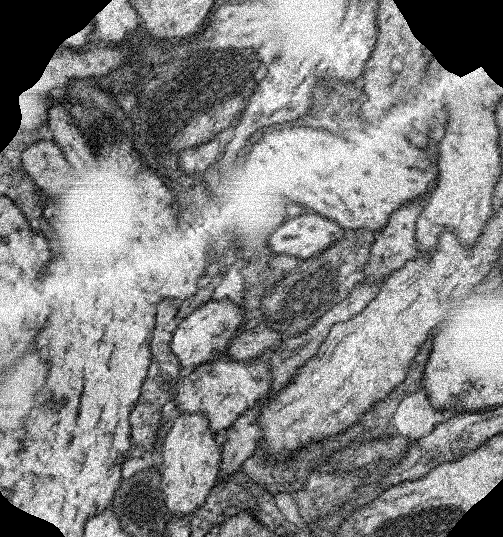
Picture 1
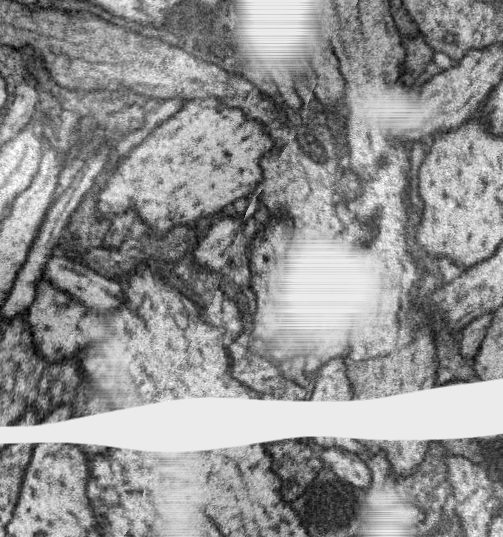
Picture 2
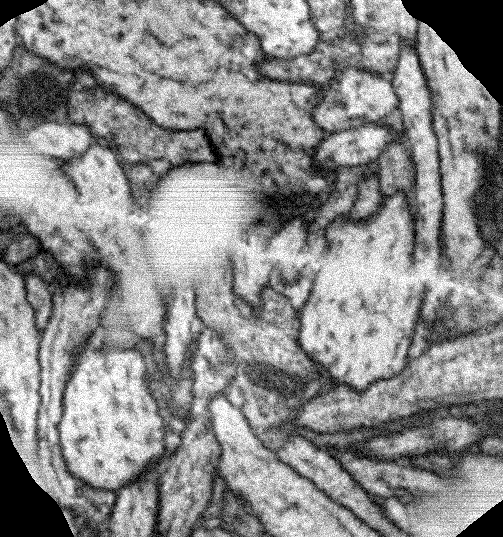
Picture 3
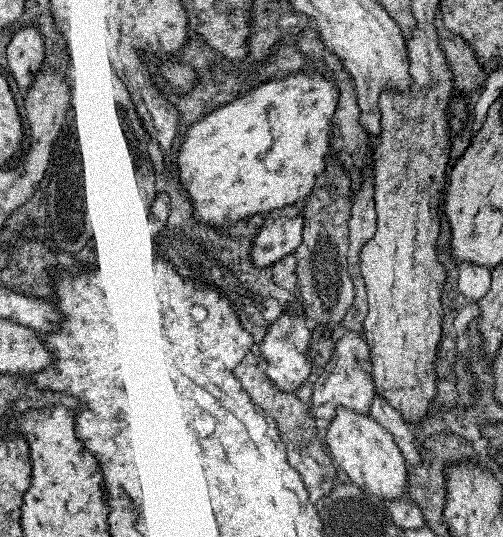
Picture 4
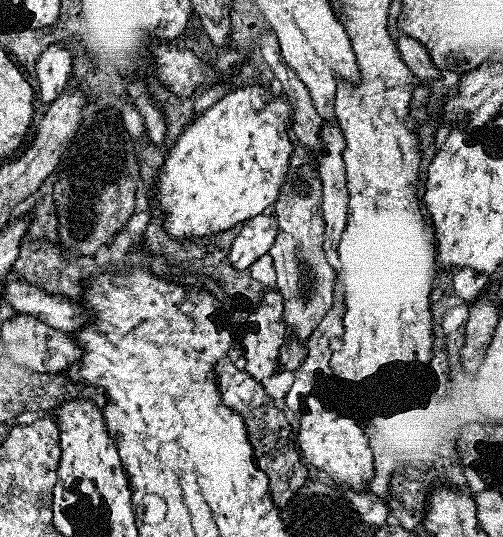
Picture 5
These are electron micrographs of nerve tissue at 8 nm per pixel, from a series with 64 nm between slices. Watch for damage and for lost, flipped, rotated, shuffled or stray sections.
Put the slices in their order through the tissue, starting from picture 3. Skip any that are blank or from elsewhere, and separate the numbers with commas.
3, 2, 5, 4, 1

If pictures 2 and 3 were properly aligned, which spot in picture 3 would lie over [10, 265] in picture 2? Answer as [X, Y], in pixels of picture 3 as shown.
[436, 109]

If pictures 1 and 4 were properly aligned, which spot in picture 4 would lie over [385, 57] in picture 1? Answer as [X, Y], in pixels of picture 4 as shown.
[206, 10]

